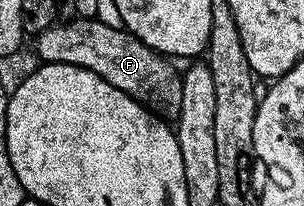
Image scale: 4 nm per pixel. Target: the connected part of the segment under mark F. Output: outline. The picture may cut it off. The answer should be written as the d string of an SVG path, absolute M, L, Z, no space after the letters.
M74 18L71 24L62 23L55 23L53 28L37 33L39 61L93 70L104 78L104 82L116 86L116 90L124 90L124 94L139 100L154 115L177 117L182 101L182 77L167 57L122 28L113 28L97 18Z

